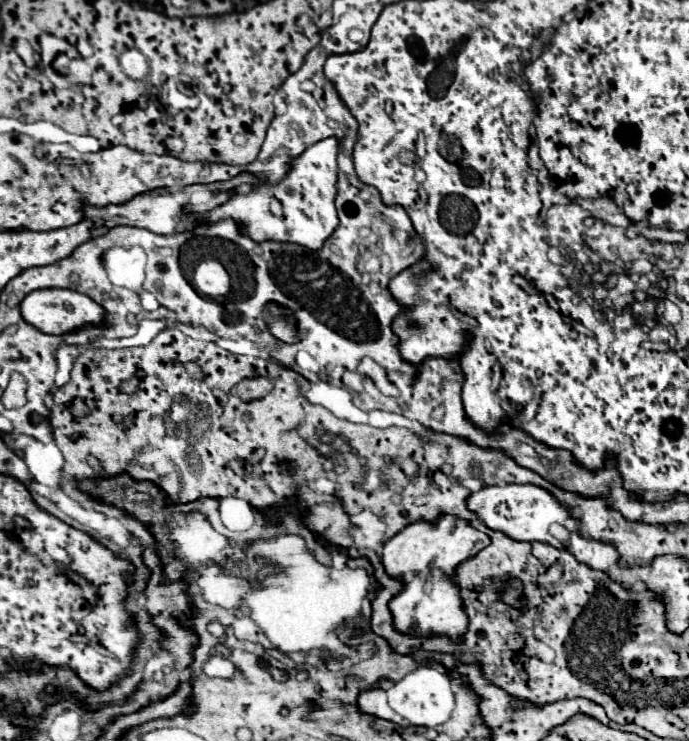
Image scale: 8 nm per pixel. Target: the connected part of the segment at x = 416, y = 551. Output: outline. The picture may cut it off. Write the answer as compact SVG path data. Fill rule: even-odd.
M441 513L437 521L425 521L419 519L415 523L409 523L405 529L401 529L397 535L393 535L389 541L383 545L383 565L391 577L403 577L405 589L391 599L391 613L393 613L393 623L401 631L413 631L423 637L431 635L449 635L449 637L459 637L463 631L467 631L467 615L463 615L461 609L461 599L459 599L459 589L455 583L451 583L451 575L455 567L467 559L473 557L477 551L487 547L491 543L491 537L479 529L475 529L467 519L451 515L451 513Z

